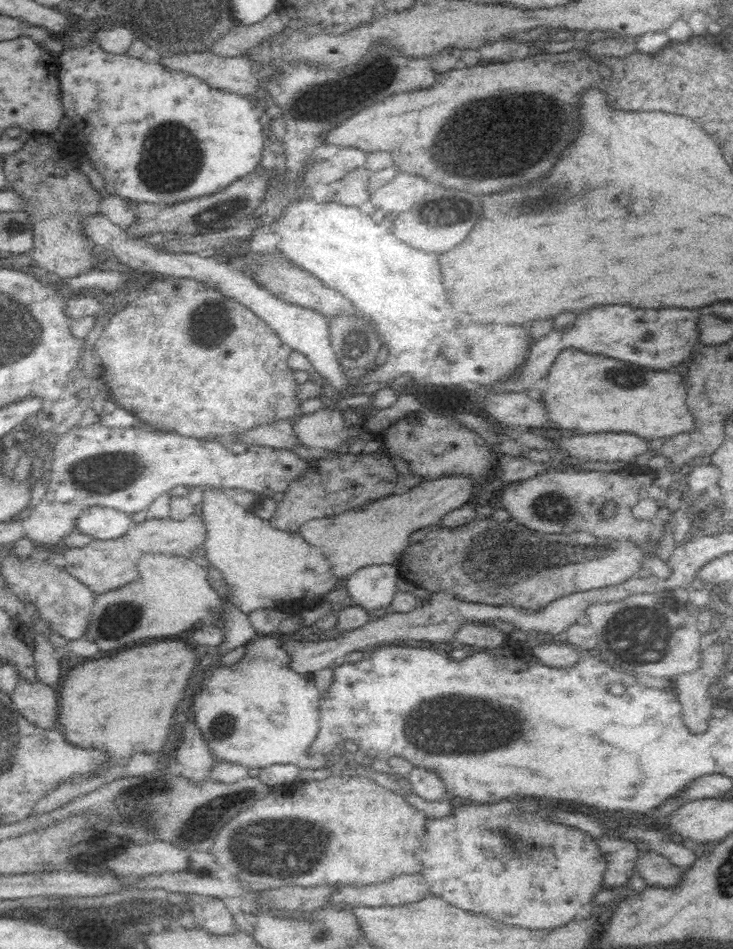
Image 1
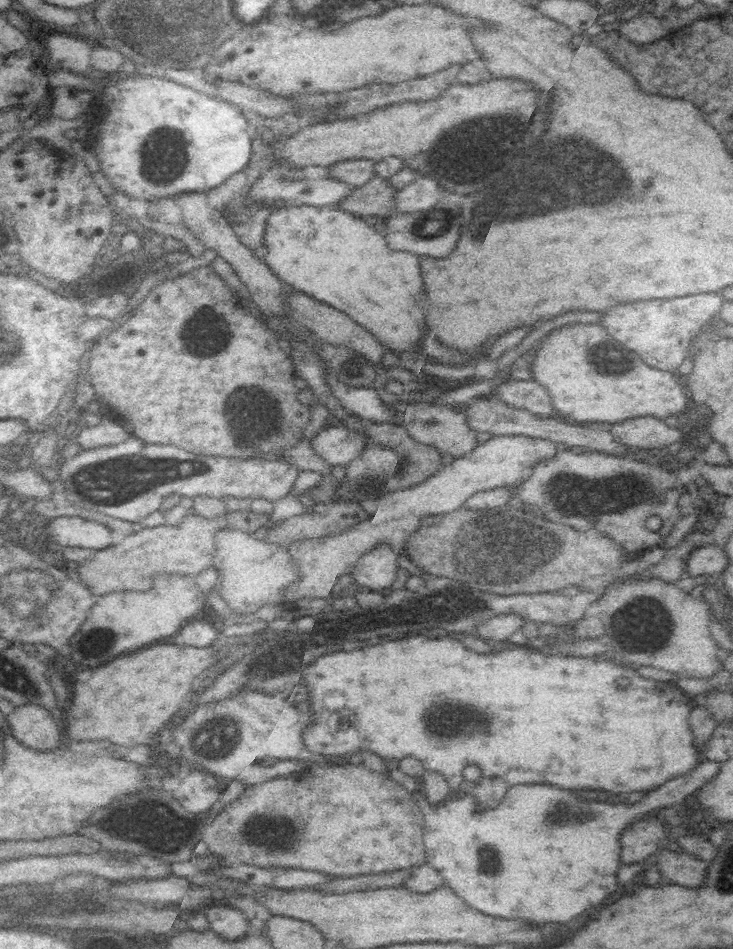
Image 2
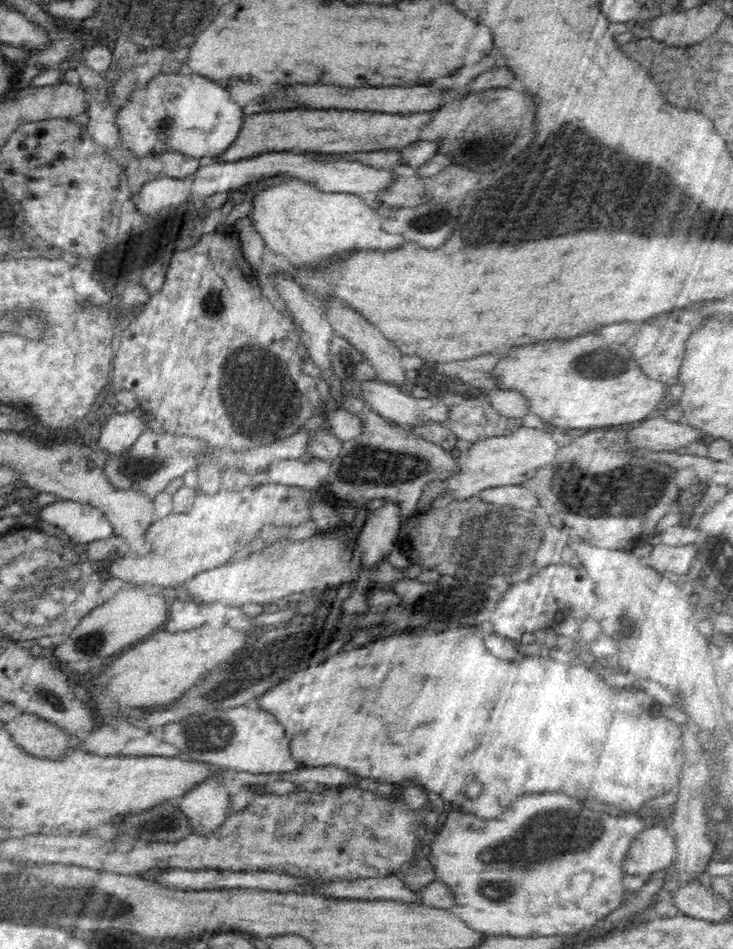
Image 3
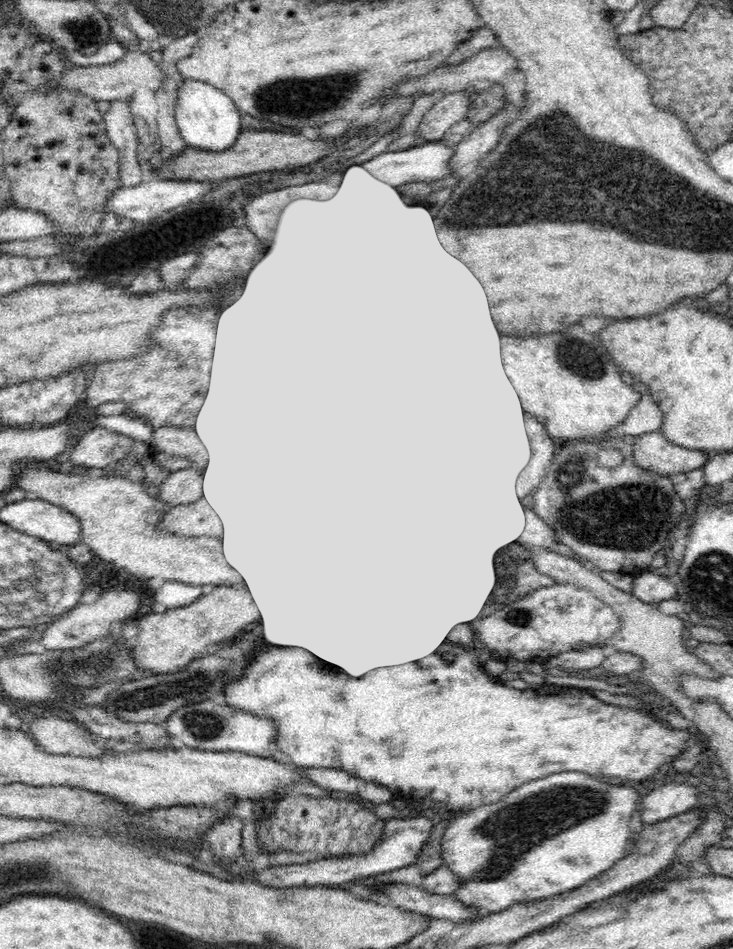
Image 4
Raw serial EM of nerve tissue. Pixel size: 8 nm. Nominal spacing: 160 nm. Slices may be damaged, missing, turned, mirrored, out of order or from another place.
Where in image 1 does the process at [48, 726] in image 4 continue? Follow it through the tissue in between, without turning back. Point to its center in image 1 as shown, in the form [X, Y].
[37, 701]

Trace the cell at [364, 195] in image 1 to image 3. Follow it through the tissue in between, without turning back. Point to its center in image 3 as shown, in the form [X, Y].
[406, 191]

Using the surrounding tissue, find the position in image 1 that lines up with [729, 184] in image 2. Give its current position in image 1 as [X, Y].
[724, 195]

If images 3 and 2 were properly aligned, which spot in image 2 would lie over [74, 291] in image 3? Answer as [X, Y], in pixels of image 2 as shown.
[48, 306]

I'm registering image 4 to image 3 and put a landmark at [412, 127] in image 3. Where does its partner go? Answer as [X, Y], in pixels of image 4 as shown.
[406, 117]

